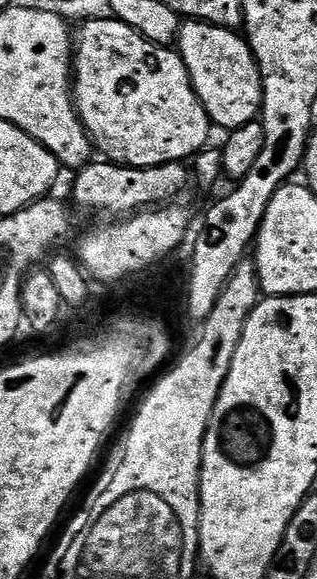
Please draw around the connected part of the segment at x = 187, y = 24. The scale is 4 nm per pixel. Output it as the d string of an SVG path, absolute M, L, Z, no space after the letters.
M191 19L182 22L175 47L187 65L191 85L214 128L225 127L226 132L231 132L260 116L261 70L257 68L253 50L238 32Z

